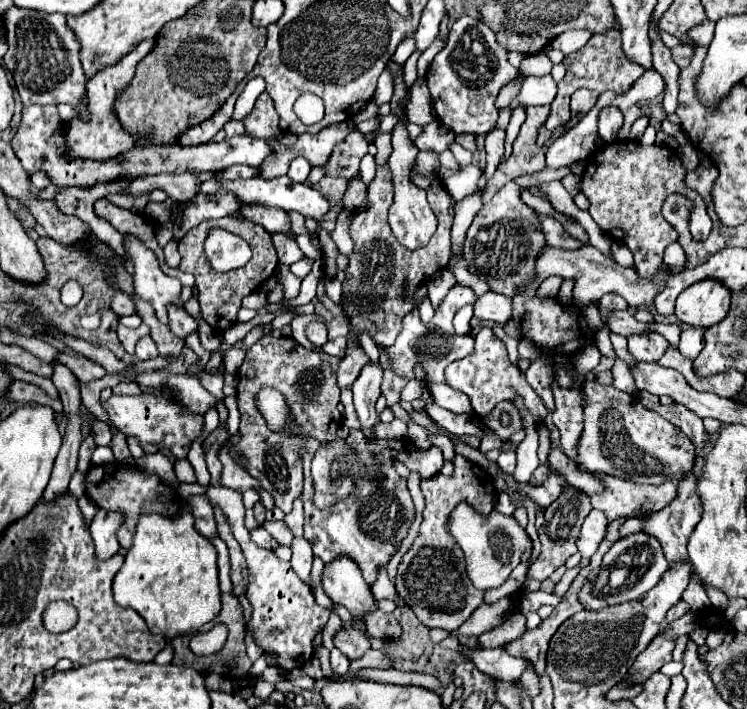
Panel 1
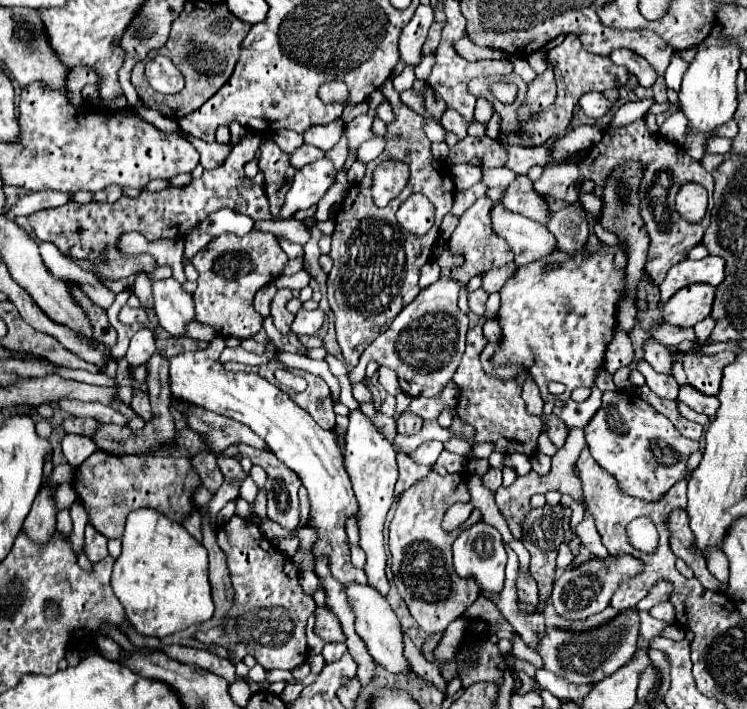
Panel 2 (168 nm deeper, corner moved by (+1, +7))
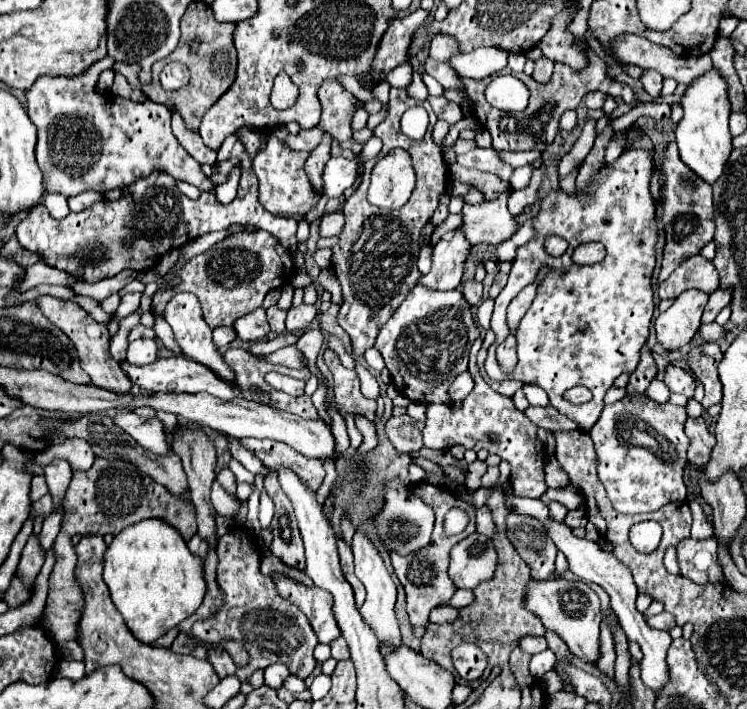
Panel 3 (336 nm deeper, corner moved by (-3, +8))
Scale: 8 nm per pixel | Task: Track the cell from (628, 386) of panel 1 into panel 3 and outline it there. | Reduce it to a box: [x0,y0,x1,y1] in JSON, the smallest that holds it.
[645,379,670,404]

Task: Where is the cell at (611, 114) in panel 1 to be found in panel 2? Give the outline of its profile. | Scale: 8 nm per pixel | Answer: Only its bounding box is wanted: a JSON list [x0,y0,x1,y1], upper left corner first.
[579,91,613,119]

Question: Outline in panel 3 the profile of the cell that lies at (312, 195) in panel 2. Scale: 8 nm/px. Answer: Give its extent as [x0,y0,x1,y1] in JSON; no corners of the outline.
[321,158,357,198]

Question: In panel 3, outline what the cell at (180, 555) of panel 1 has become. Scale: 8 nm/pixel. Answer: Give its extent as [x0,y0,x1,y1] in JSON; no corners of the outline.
[103,518,207,644]

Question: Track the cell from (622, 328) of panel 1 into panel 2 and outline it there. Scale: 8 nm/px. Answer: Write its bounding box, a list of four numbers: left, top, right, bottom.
[651,323,697,345]

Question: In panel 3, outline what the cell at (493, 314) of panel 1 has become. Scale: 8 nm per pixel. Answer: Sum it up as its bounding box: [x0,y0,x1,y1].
[463,282,483,306]

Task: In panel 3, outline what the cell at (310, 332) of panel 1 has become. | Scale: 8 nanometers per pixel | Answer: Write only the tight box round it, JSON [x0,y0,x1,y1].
[287,304,317,332]

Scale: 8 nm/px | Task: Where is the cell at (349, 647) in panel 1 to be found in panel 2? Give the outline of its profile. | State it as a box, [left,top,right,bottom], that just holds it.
[315,607,345,643]

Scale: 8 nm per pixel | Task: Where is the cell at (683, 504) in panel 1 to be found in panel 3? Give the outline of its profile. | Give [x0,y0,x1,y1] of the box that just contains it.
[677,538,725,584]

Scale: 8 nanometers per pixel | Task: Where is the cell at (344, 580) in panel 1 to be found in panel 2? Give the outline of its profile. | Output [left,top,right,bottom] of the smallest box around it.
[345,583,411,675]

